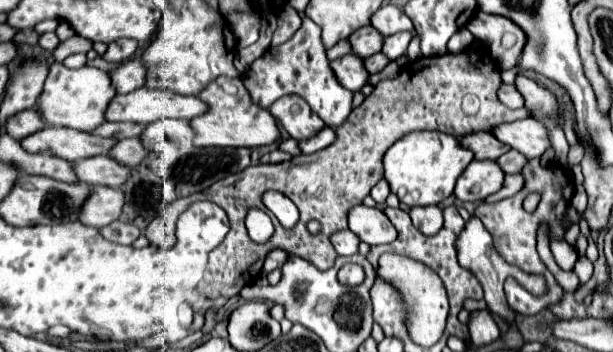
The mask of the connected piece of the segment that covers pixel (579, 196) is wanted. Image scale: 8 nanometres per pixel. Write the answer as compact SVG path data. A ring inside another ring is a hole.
M576 186L576 192L574 192L574 198L572 198L572 208L582 214L586 210L586 190L582 186Z

